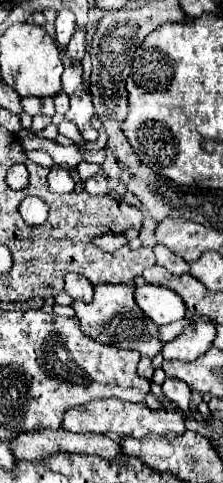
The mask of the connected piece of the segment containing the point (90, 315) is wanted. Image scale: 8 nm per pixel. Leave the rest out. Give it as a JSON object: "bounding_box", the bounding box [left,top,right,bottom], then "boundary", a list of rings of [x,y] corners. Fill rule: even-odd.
{"bounding_box":[71,282,163,358],"boundary":[[[127,282],[127,284],[97,284],[95,296],[89,304],[75,300],[71,306],[75,310],[75,316],[79,318],[81,332],[85,336],[89,336],[91,340],[97,340],[101,344],[111,344],[111,346],[117,346],[117,348],[139,350],[141,356],[153,358],[155,354],[161,352],[163,344],[157,340],[157,326],[153,324],[153,320],[147,320],[147,316],[143,316],[143,312],[135,304],[133,290],[135,290],[133,282]]]}

